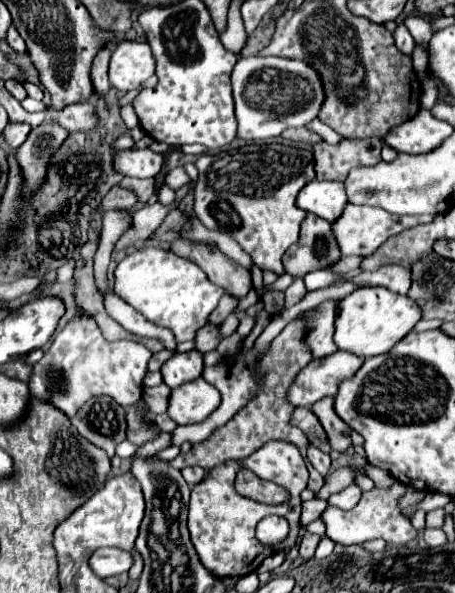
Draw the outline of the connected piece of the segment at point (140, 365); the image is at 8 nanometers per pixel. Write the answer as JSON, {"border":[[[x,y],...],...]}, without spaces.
{"border":[[[85,315],[69,321],[53,337],[51,347],[33,367],[29,389],[31,395],[53,403],[71,417],[75,415],[75,409],[93,395],[109,395],[123,407],[129,407],[143,395],[143,377],[147,373],[149,359],[151,351],[137,341],[105,341],[95,319]]]}

